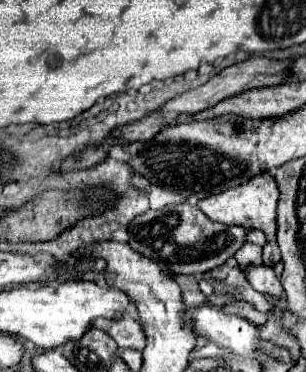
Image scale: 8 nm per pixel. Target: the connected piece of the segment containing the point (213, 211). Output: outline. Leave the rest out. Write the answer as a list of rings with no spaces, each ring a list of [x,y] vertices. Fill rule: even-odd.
[[[260,173],[260,177],[252,177],[248,183],[226,189],[224,193],[206,197],[198,201],[200,211],[218,223],[224,225],[250,225],[250,227],[260,227],[266,235],[266,245],[264,245],[264,265],[274,265],[280,261],[280,249],[276,243],[276,207],[278,207],[278,185],[276,179],[270,173]]]

